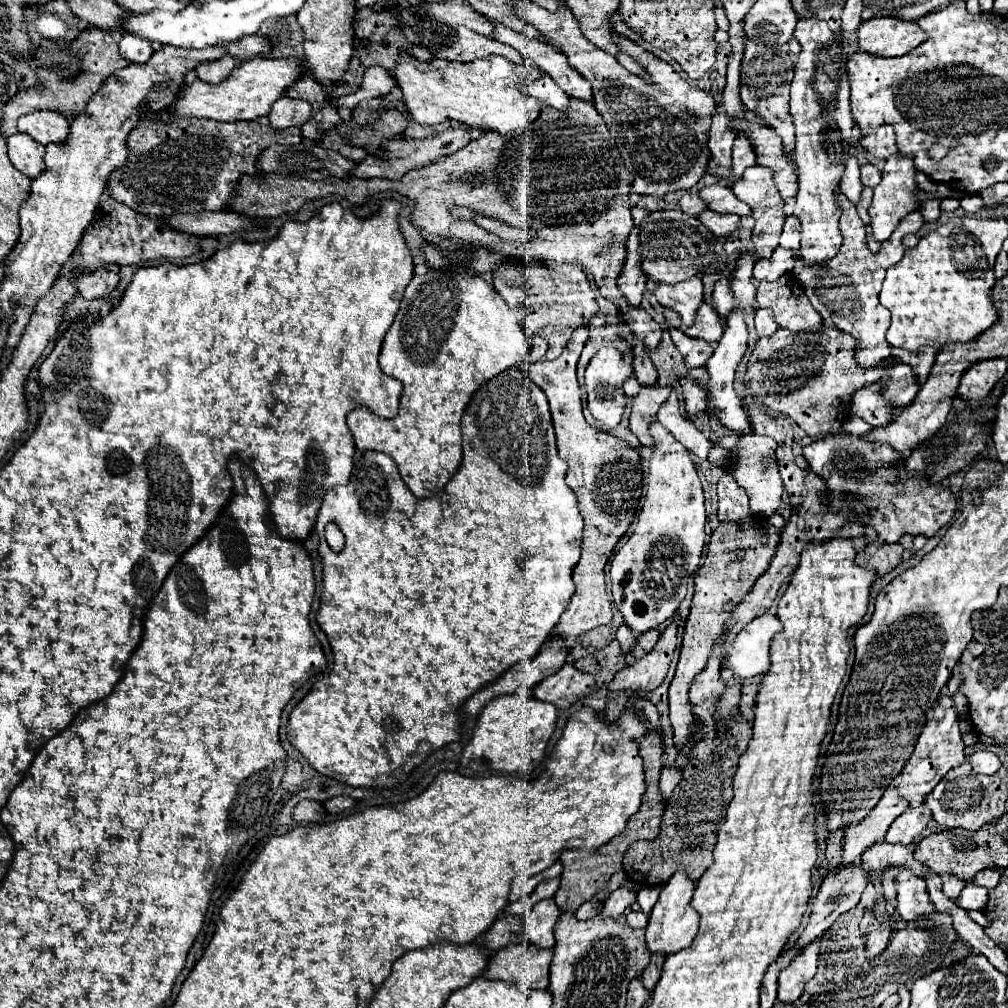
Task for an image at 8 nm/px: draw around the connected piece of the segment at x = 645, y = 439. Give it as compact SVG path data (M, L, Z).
M643 386L641 392L633 400L633 412L631 412L631 432L639 438L643 446L653 446L653 438L649 434L651 422L657 418L659 408L669 398L669 388L661 386Z

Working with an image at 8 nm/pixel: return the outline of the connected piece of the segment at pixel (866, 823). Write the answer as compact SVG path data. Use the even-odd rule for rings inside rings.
M889 788L881 796L881 800L877 802L877 806L861 822L857 822L857 824L853 824L853 826L847 828L841 866L847 866L853 860L857 860L873 842L885 840L887 828L907 808L909 808L909 802L905 798L901 798L895 788Z

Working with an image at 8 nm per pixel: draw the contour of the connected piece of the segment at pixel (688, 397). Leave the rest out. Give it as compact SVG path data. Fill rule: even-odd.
M679 378L681 388L683 388L683 396L685 396L685 406L687 406L687 414L695 416L699 412L705 412L705 402L707 402L707 392L689 378Z

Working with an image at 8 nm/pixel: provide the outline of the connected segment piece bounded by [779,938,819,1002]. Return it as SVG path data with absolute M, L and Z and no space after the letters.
M819 938L807 944L797 958L779 974L779 1002L797 1002L803 994L805 984L817 972L817 958L819 958Z

